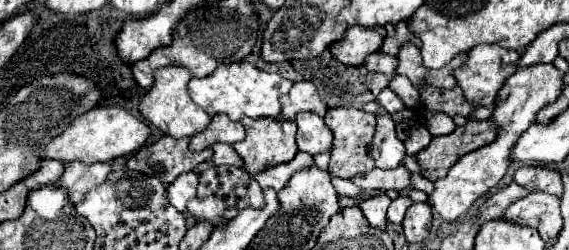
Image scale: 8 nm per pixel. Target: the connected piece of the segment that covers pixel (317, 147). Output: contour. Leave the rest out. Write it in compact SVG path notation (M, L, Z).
M300 112L296 124L298 124L298 134L296 134L298 150L316 156L332 148L332 132L320 116L312 112Z

